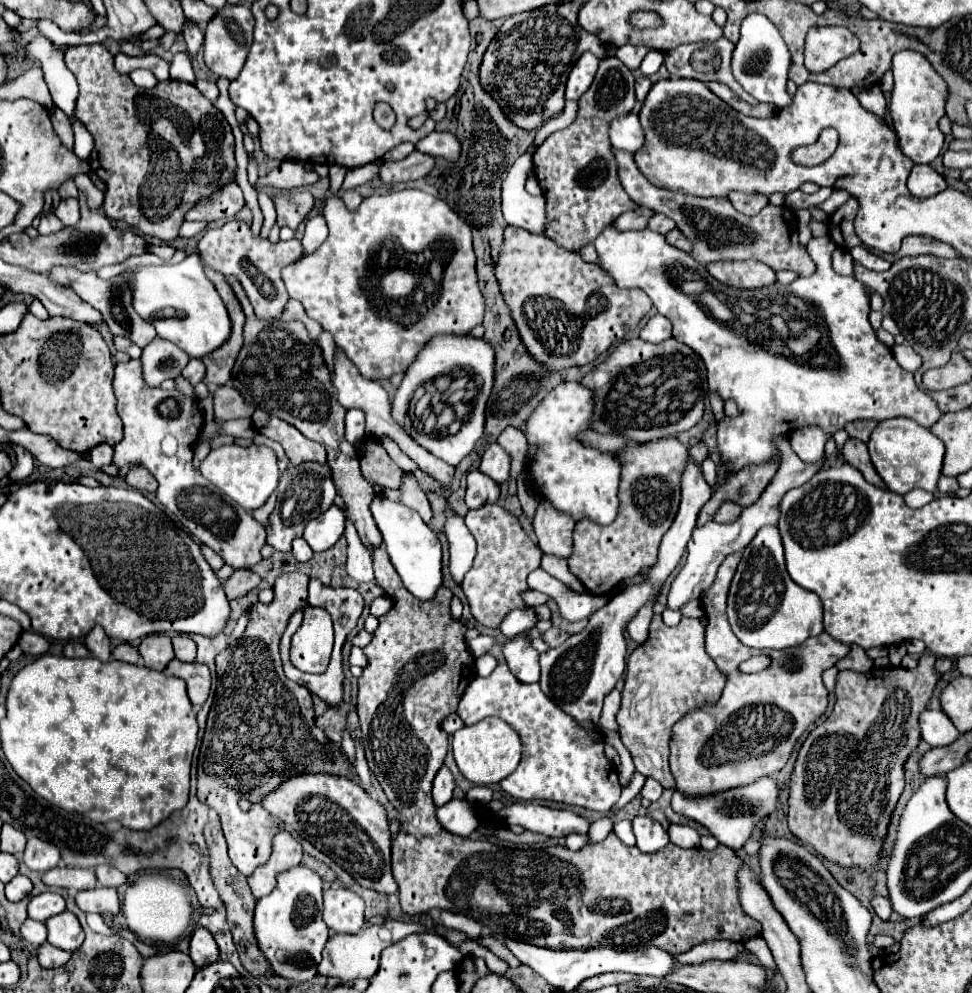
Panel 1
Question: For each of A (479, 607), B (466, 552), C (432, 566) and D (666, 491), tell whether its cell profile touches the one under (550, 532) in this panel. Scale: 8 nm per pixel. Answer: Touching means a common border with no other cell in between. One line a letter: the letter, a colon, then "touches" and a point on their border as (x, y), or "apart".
A: touches (539, 548)
B: apart
C: apart
D: touches (572, 541)

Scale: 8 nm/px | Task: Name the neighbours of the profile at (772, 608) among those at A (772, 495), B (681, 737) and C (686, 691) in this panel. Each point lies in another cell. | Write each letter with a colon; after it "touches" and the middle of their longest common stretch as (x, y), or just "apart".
A: touches (757, 532)
B: touches (735, 634)
C: apart

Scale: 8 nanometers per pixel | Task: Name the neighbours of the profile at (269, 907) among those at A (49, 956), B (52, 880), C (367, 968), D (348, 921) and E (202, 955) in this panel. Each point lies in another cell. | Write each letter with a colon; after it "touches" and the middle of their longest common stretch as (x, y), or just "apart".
A: apart
B: apart
C: touches (321, 955)
D: touches (322, 911)
E: apart

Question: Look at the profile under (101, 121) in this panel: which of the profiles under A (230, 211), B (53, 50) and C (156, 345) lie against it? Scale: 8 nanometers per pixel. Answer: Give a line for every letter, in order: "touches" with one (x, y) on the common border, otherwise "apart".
A: touches (207, 196)
B: touches (75, 77)
C: apart

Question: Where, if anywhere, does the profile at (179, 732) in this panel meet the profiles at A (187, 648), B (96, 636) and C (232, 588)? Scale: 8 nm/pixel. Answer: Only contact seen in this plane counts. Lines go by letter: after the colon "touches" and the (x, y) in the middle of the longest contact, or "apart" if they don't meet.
A: apart
B: touches (100, 660)
C: apart

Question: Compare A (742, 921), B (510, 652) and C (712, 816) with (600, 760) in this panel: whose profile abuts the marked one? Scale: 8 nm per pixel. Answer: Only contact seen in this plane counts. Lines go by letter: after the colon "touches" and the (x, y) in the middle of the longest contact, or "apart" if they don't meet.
A: touches (464, 691)
B: touches (516, 677)
C: apart

